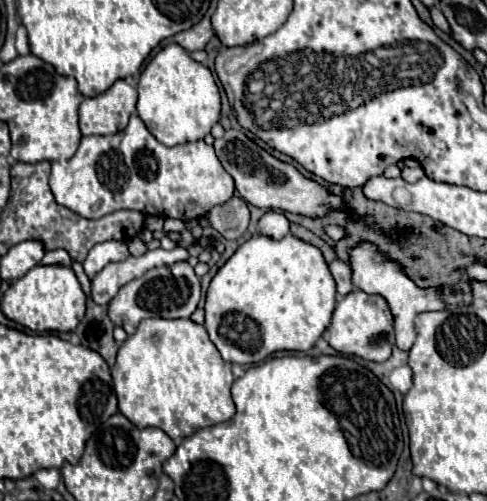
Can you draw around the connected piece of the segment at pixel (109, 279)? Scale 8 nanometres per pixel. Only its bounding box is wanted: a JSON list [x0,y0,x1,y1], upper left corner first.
[93,247,189,305]

